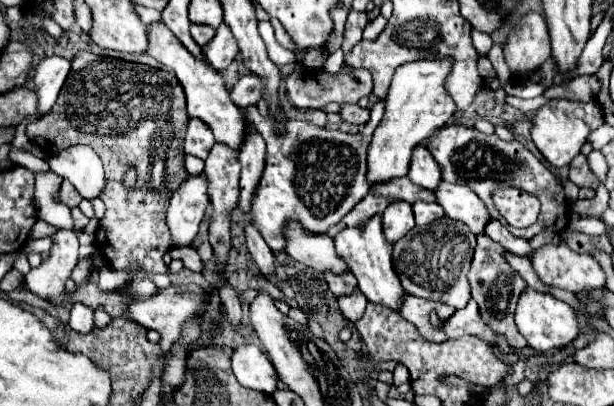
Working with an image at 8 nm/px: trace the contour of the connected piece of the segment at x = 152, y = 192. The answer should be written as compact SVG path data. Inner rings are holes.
M77 52L75 58L71 60L71 72L53 108L55 110L33 120L27 126L27 138L35 142L49 156L69 148L71 144L89 144L103 160L107 184L101 192L101 200L105 202L105 214L97 230L97 240L95 240L97 250L105 256L109 266L113 266L115 270L127 270L131 264L137 264L141 270L135 272L133 278L151 280L155 274L167 274L167 264L163 262L163 256L171 248L171 236L165 224L165 208L169 204L169 196L173 194L173 190L187 176L183 164L183 156L185 156L183 138L185 138L189 116L185 110L185 94L177 76L165 68L157 70L145 64L97 56L93 52ZM129 162L137 166L137 174L139 174L139 184L133 192L125 190L121 184L123 168Z

